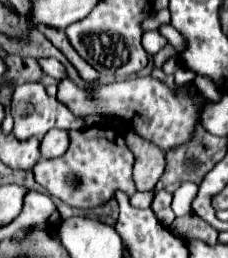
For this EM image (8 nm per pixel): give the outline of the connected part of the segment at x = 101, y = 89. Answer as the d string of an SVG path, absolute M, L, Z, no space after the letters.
M146 76L146 78L126 80L126 82L100 84L88 96L86 88L74 86L68 78L64 78L58 84L58 100L64 102L76 116L86 116L86 114L116 116L116 112L120 112L120 116L132 120L134 130L142 138L150 138L158 148L170 150L172 146L186 142L194 130L194 124L198 122L198 108L188 98L190 86L192 84L184 84L180 90L170 90L164 82Z

